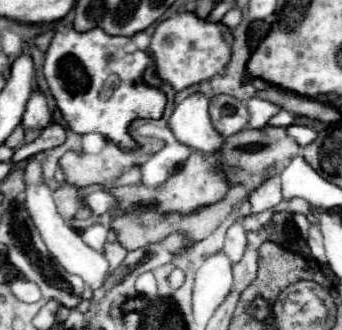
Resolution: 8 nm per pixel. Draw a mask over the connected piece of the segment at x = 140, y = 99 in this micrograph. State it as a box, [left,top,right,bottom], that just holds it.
[44,29,166,151]

